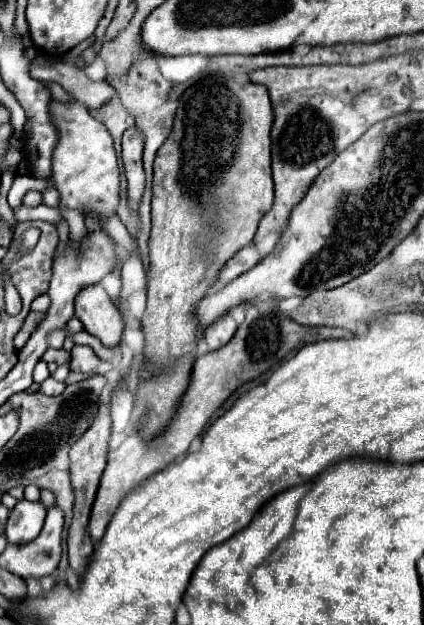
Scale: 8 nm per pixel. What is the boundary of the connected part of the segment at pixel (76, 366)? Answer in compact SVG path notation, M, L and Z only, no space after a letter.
M73 346L71 350L71 370L73 372L83 372L83 374L107 374L111 370L109 362L101 362L93 348L89 346Z

